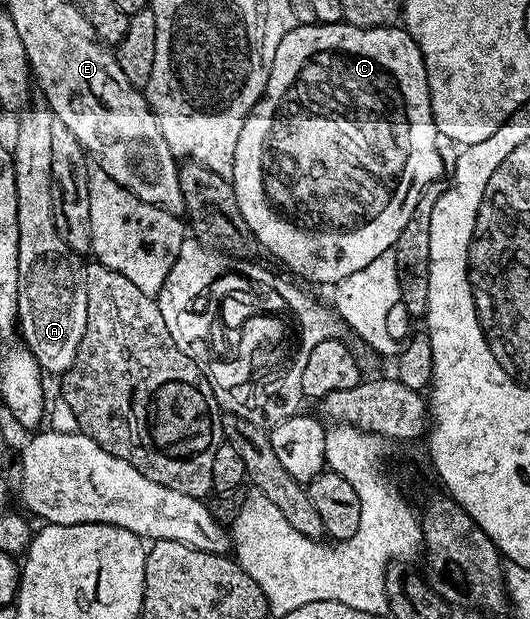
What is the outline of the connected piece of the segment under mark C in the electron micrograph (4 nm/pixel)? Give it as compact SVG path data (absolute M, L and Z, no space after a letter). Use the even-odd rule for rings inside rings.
M345 21L334 24L316 22L313 25L295 25L290 32L286 32L286 36L282 36L282 44L278 44L278 52L274 52L274 64L270 68L268 86L246 116L242 132L238 132L238 148L234 148L234 168L230 179L234 196L238 200L238 209L242 212L253 239L257 243L261 242L278 261L293 270L297 279L335 284L344 280L346 276L361 271L382 252L395 247L402 228L406 228L406 223L414 213L418 196L422 196L425 188L441 177L440 173L445 173L446 167L438 156L438 148L434 148L434 136L437 132L436 120L432 116L424 57L407 30L396 24L362 28L349 26Z

